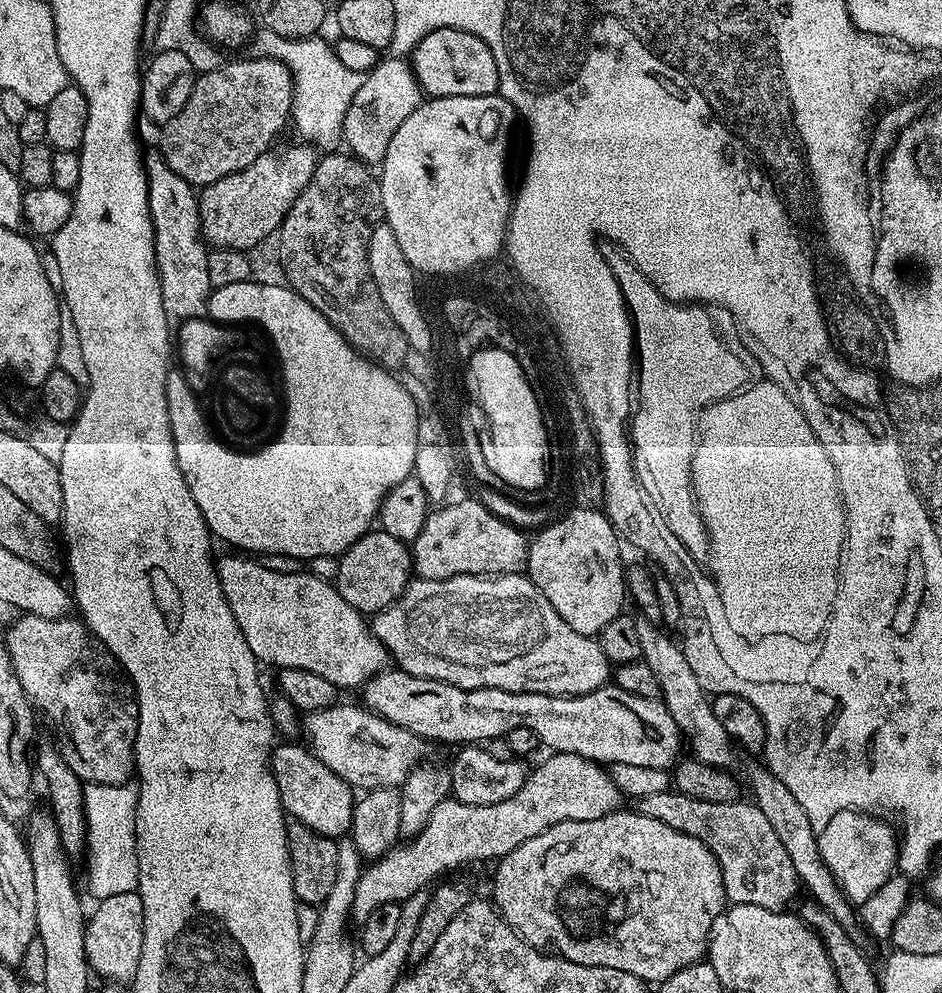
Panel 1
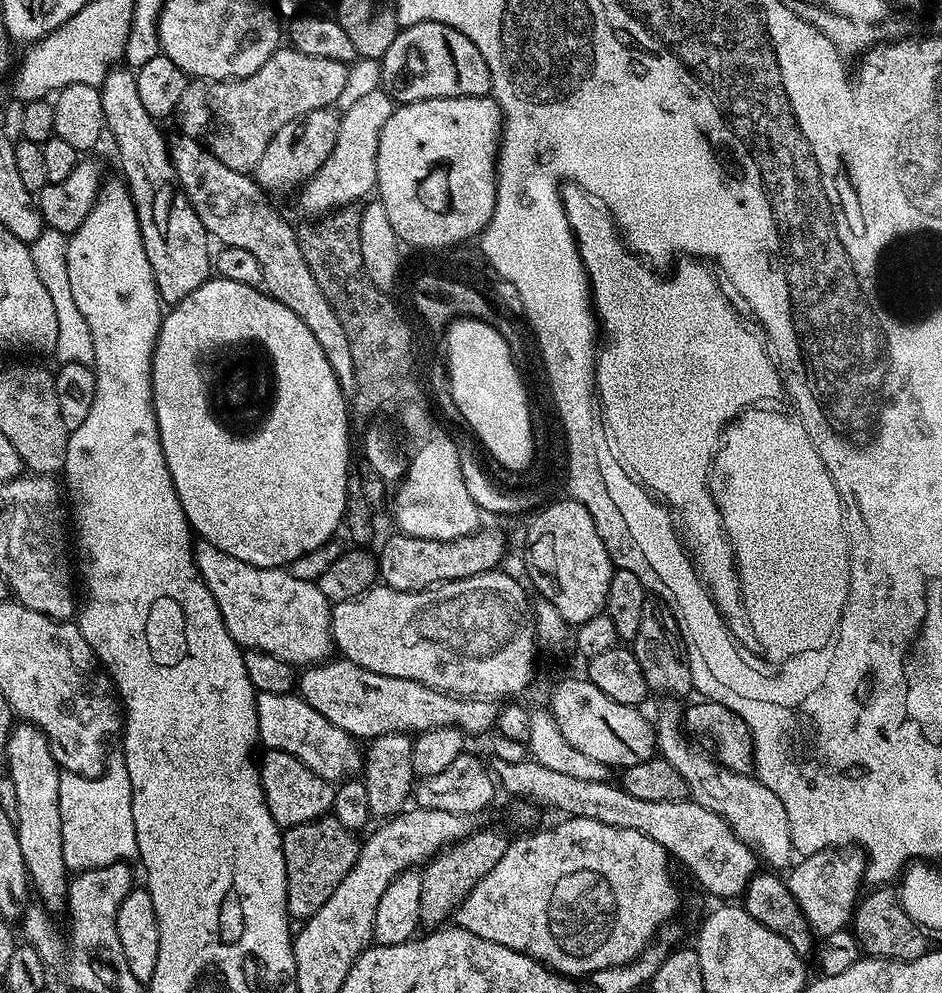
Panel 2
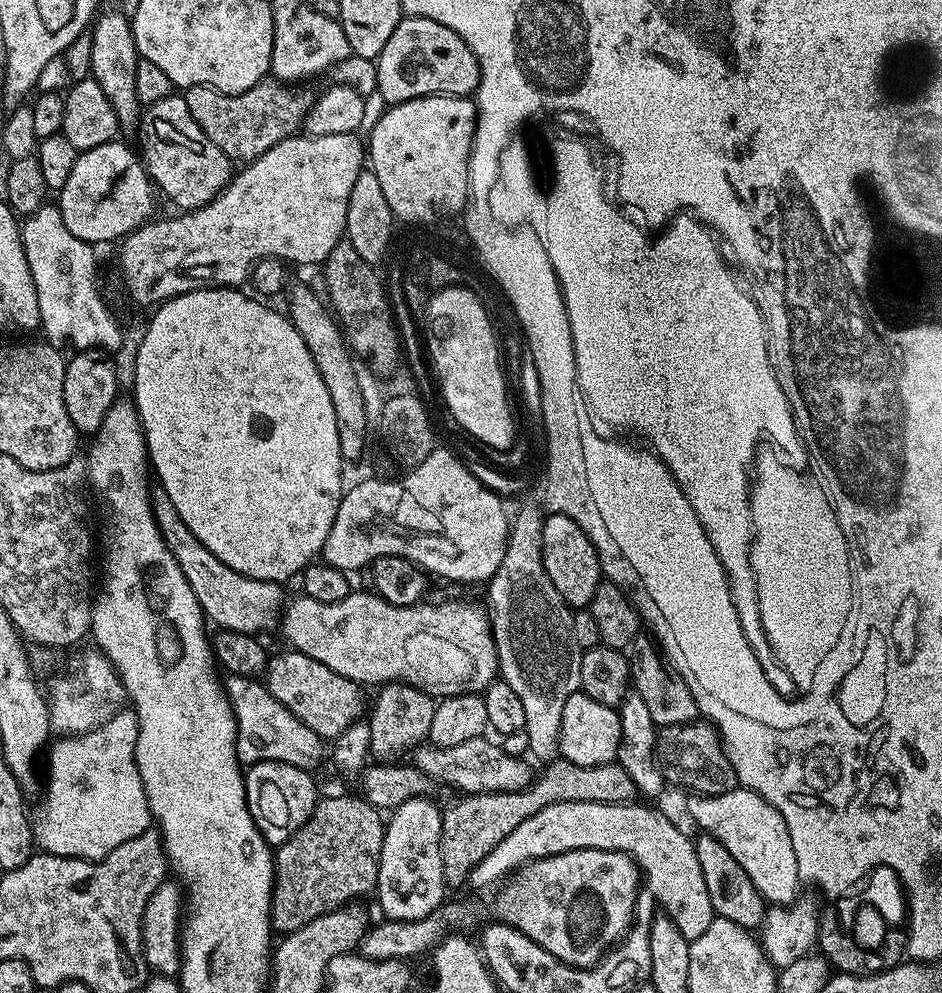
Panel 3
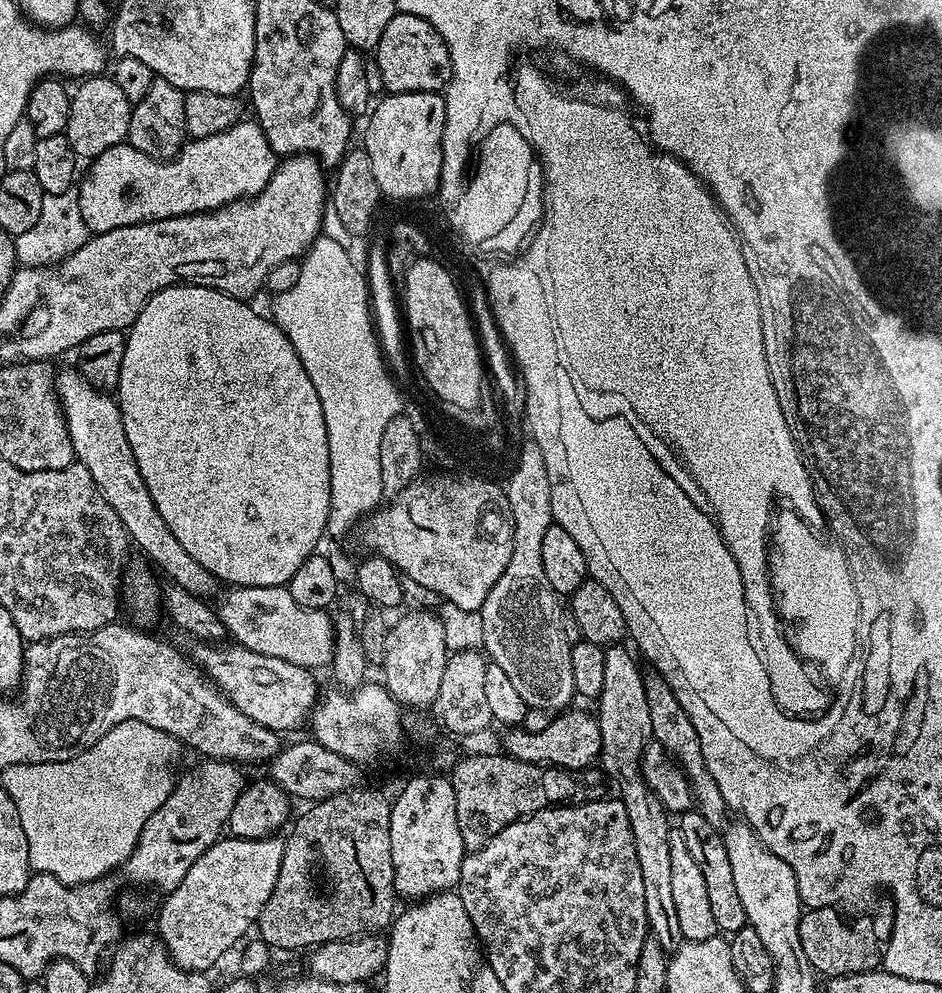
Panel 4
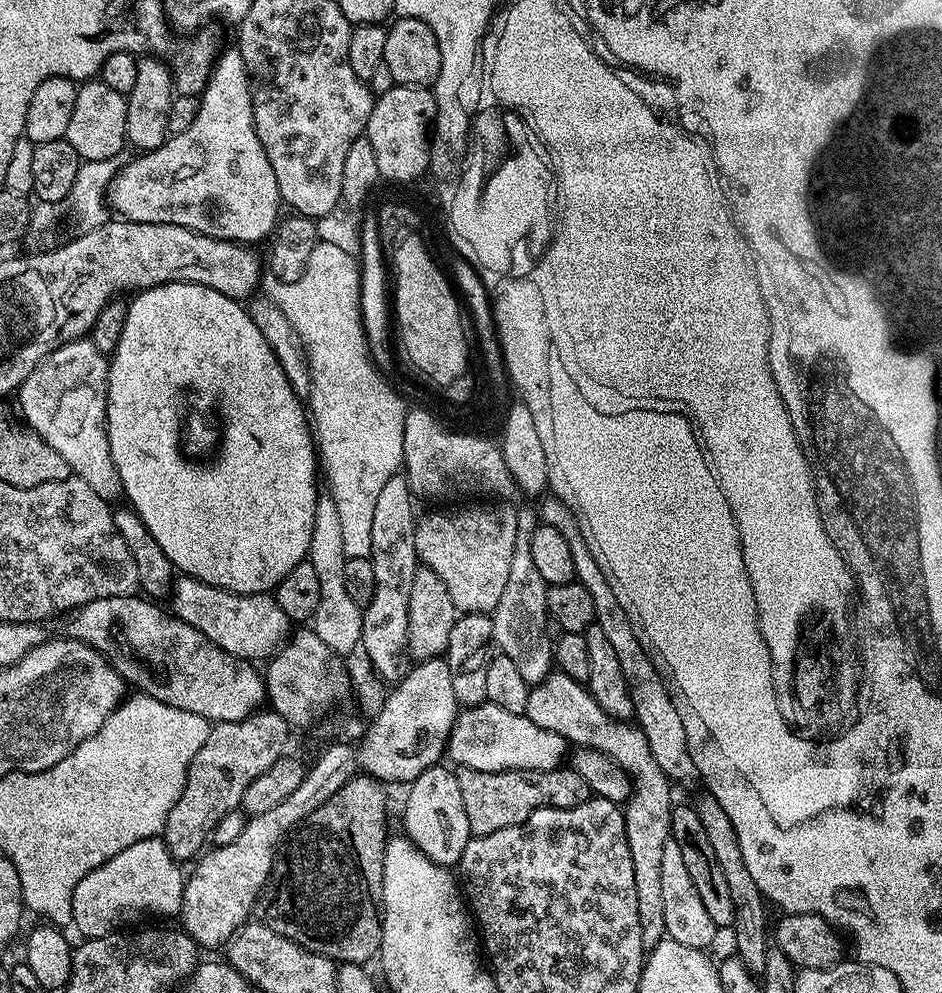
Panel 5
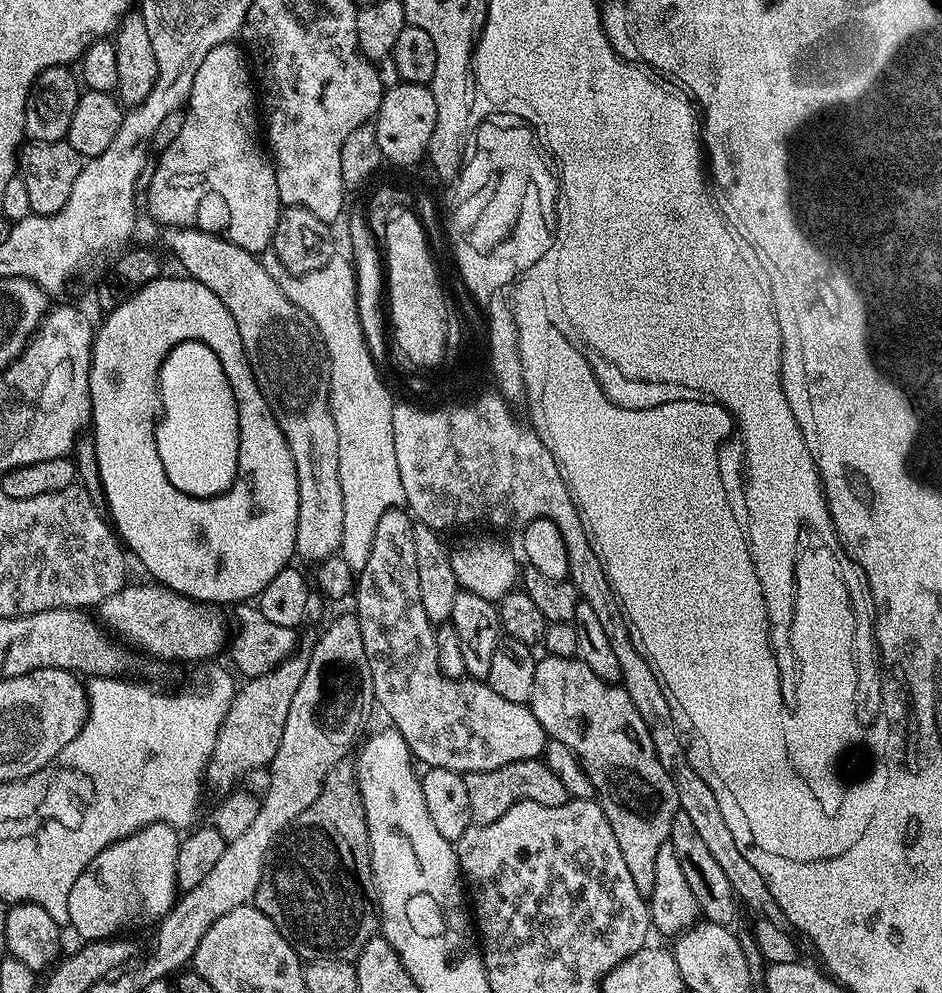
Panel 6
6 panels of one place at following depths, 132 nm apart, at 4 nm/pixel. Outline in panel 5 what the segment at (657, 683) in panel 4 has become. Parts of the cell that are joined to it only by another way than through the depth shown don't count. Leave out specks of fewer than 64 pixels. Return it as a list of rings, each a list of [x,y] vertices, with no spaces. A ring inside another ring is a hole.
[[[705,793],[698,802],[695,801],[696,813],[705,827],[706,836],[710,839],[710,846],[713,847],[714,854],[717,855],[718,866],[725,875],[726,883],[729,884],[730,898],[734,903],[734,922],[732,934],[734,934],[734,948],[736,955],[754,976],[763,975],[766,966],[766,954],[770,951],[770,920],[766,918],[767,903],[758,886],[755,885],[754,878],[751,877],[750,870],[746,870],[746,862],[742,859],[741,846],[738,845],[737,832],[733,823],[730,822],[729,815],[726,814],[718,800],[711,793]]]

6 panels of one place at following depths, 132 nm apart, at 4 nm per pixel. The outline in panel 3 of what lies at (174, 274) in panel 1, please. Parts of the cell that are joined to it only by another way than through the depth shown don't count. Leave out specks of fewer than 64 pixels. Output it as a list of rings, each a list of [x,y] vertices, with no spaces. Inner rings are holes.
[[[119,7],[112,8],[109,12],[101,11],[95,17],[90,31],[93,36],[93,45],[90,53],[90,78],[102,86],[102,94],[110,98],[110,102],[116,111],[116,117],[120,123],[120,132],[135,133],[137,131],[142,113],[142,105],[138,98],[136,77],[134,70],[138,70],[140,53],[136,50],[132,22]]]

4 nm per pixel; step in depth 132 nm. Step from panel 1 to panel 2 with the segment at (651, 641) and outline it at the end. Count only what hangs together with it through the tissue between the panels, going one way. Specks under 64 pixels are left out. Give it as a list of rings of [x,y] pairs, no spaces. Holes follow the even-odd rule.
[[[664,698],[657,710],[654,727],[656,729],[656,747],[659,755],[666,761],[670,762],[670,766],[674,766],[674,770],[678,770],[678,774],[686,782],[688,794],[691,800],[698,806],[702,806],[706,810],[710,810],[714,814],[718,814],[725,822],[732,827],[734,834],[739,840],[750,845],[753,852],[761,861],[764,860],[769,869],[781,870],[787,869],[793,863],[794,853],[792,851],[792,839],[790,838],[790,818],[786,818],[786,806],[782,806],[782,798],[778,798],[778,794],[774,794],[774,790],[766,790],[766,786],[761,780],[757,780],[755,775],[749,774],[743,776],[729,768],[723,768],[715,758],[707,751],[701,750],[699,747],[688,745],[689,737],[684,731],[682,723],[681,705],[676,705],[677,701],[672,698]]]

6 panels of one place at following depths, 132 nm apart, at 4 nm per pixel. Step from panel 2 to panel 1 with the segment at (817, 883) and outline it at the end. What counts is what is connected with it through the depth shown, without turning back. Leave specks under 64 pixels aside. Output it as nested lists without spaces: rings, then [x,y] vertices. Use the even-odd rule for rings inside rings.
[[[842,810],[826,822],[826,826],[818,834],[822,862],[836,879],[837,886],[844,892],[846,899],[853,905],[862,905],[898,868],[898,836],[884,818],[873,818],[867,812]]]

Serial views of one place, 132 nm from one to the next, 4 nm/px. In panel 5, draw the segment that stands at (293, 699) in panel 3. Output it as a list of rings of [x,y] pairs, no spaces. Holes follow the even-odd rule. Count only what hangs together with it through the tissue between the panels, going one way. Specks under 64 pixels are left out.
[[[140,594],[98,598],[94,602],[83,604],[67,617],[67,635],[71,639],[81,640],[83,644],[88,644],[103,654],[113,670],[124,679],[125,685],[132,687],[133,684],[137,693],[153,696],[158,702],[166,702],[166,706],[174,706],[183,712],[198,714],[209,722],[239,724],[265,703],[264,677],[259,671],[252,669],[255,667],[249,661],[238,660],[226,654],[226,650],[222,650],[214,642],[210,642],[210,638],[194,630],[194,626],[179,620],[167,607],[159,606],[159,603]]]

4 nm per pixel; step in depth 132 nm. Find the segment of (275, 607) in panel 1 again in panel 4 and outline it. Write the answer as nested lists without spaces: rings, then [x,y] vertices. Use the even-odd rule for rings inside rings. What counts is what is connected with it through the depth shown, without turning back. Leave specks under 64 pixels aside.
[[[79,370],[61,371],[57,375],[56,395],[60,398],[60,407],[64,409],[64,421],[68,423],[73,457],[86,466],[86,470],[90,470],[90,478],[94,478],[102,498],[106,498],[114,514],[118,514],[128,532],[129,541],[150,556],[157,564],[155,567],[160,567],[169,581],[182,586],[194,596],[210,597],[218,586],[218,580],[210,574],[210,570],[206,570],[206,566],[194,562],[194,558],[186,554],[182,542],[174,538],[170,526],[166,526],[162,514],[158,514],[158,506],[154,506],[154,498],[150,498],[150,490],[146,490],[146,482],[130,450],[130,442],[126,442],[119,403],[107,391],[86,382]]]

